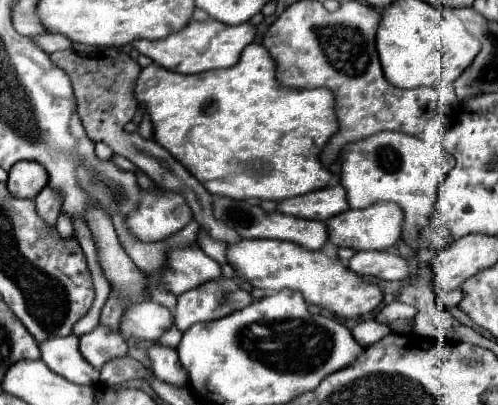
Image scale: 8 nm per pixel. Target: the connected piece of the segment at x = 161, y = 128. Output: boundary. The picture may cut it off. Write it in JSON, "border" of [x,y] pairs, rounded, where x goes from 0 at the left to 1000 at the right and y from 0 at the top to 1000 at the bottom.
{"border":[[[498,109],[486,128],[486,143],[474,163],[466,168],[454,168],[454,173],[422,173],[422,178],[410,178],[410,183],[386,183],[386,188],[373,188],[373,183],[353,183],[353,178],[341,178],[317,158],[301,158],[297,168],[289,168],[269,207],[269,242],[277,257],[289,262],[289,272],[297,277],[301,296],[305,296],[305,316],[309,316],[309,351],[317,351],[321,360],[329,360],[386,435],[394,435],[410,464],[422,474],[422,479],[438,479],[438,484],[458,484],[466,494],[502,494],[502,489],[518,489],[518,494],[570,494],[570,489],[586,489],[586,484],[602,484],[602,479],[614,479],[614,474],[627,474],[627,469],[643,469],[643,464],[655,464],[675,435],[667,425],[659,425],[643,395],[639,395],[639,380],[647,375],[647,360],[659,351],[659,341],[679,321],[679,296],[675,296],[675,281],[671,281],[671,237],[663,222],[651,222],[651,217],[635,217],[635,222],[594,222],[594,217],[566,217],[554,193],[550,193],[550,178],[554,178],[554,153],[546,148],[546,138],[538,133],[538,123],[526,114],[526,109]]]}

